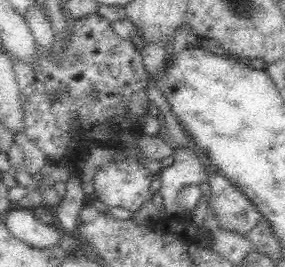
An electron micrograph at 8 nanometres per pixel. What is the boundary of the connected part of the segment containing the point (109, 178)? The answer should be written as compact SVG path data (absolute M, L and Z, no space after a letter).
M123 159L103 165L96 173L93 181L93 198L102 201L109 207L121 207L130 211L138 211L140 206L150 200L150 182L154 175L134 159Z

